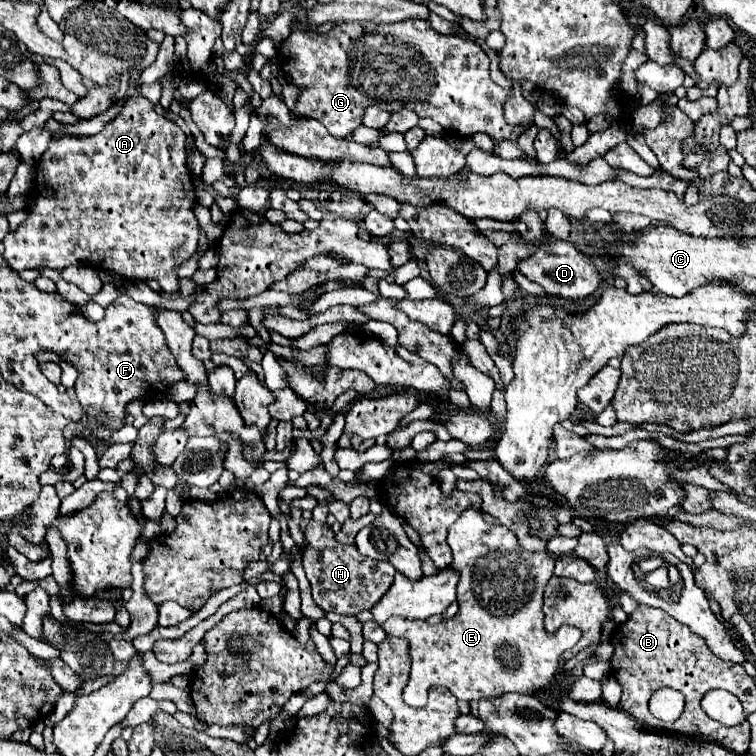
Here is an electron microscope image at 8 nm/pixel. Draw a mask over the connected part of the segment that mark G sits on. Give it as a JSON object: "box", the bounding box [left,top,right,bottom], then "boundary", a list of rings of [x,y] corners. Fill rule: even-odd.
{"box":[277,20,521,142],"boundary":[[[407,20],[385,26],[373,22],[341,22],[327,34],[293,32],[285,42],[281,42],[277,60],[281,70],[287,72],[299,88],[299,98],[291,114],[321,120],[335,138],[345,138],[349,132],[359,128],[365,108],[373,104],[387,112],[399,112],[403,108],[413,110],[419,118],[433,118],[449,134],[485,132],[495,142],[517,140],[521,134],[521,128],[513,128],[503,116],[503,102],[509,98],[511,90],[503,90],[489,78],[487,54],[471,40],[435,32],[425,20]]]}

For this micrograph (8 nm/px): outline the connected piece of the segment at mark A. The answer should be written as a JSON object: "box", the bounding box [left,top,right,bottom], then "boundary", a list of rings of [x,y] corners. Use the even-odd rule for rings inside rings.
{"box":[3,94,199,292],"boundary":[[[135,94],[135,96],[129,96],[129,100],[125,100],[121,112],[113,120],[109,120],[99,134],[81,136],[81,138],[61,138],[57,142],[51,142],[37,164],[37,188],[35,188],[35,200],[29,206],[29,216],[17,228],[17,232],[7,234],[3,240],[3,244],[5,244],[3,256],[9,264],[9,268],[13,268],[15,272],[21,272],[27,268],[63,270],[65,266],[73,266],[73,264],[93,264],[93,268],[97,268],[97,270],[113,272],[123,278],[129,278],[129,280],[157,280],[165,292],[177,292],[179,286],[177,286],[175,268],[197,250],[197,242],[199,242],[199,224],[193,214],[193,204],[197,198],[195,198],[195,184],[193,184],[191,172],[187,168],[185,138],[187,138],[185,132],[175,122],[157,114],[153,104],[147,98]]]}

